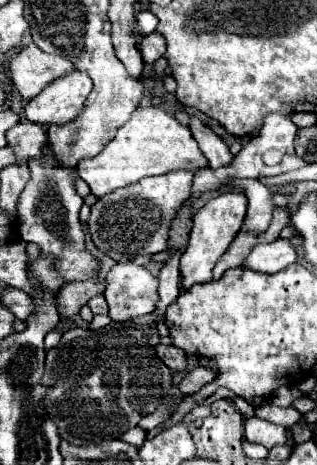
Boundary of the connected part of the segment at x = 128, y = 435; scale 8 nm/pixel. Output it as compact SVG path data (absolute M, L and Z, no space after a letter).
M136 426L136 428L132 428L130 432L124 432L124 434L120 436L120 438L122 438L122 440L124 440L126 444L134 444L136 448L140 448L140 446L144 444L144 438L146 438L146 432L144 432L142 428L138 428L138 426Z

